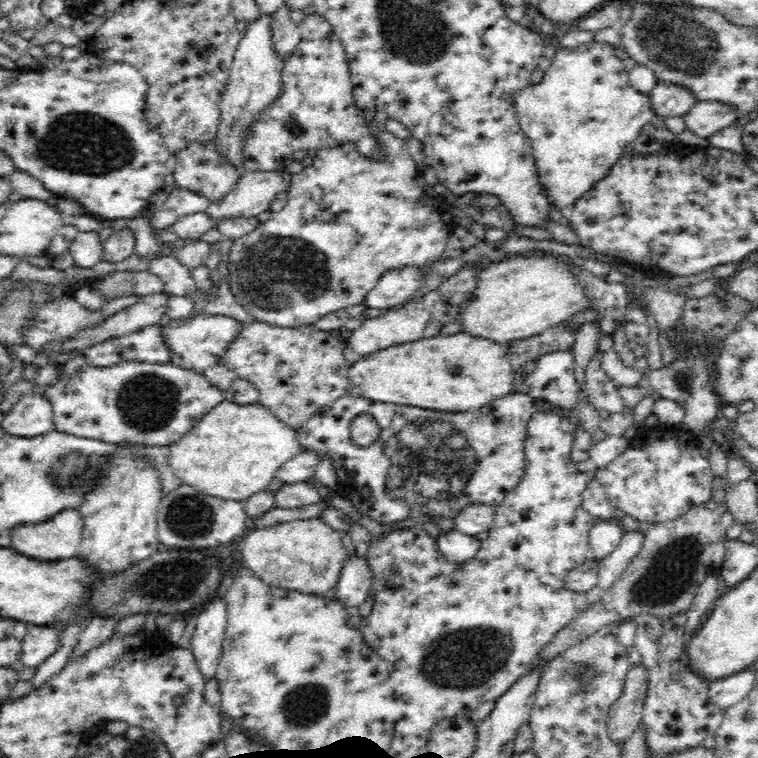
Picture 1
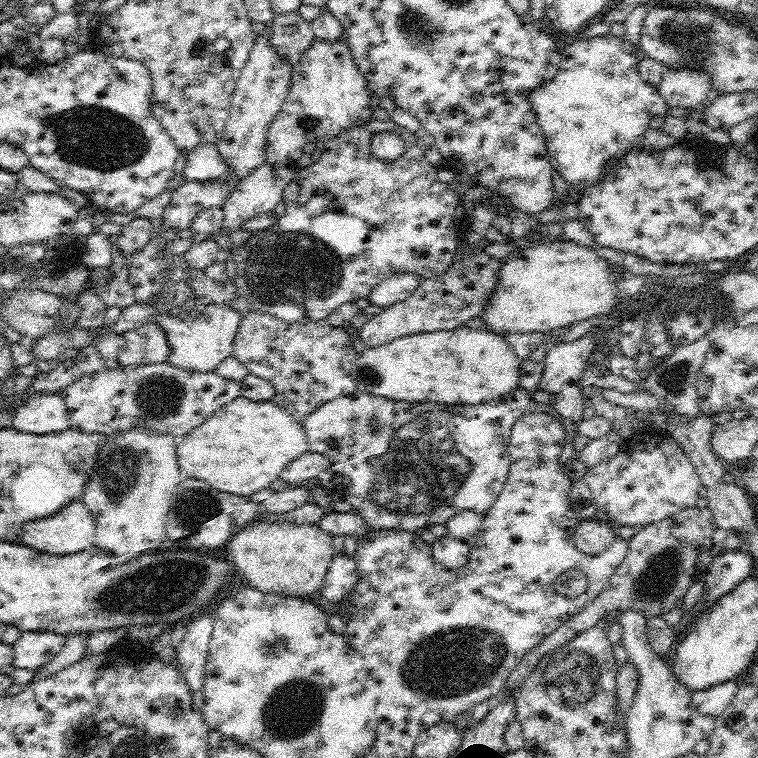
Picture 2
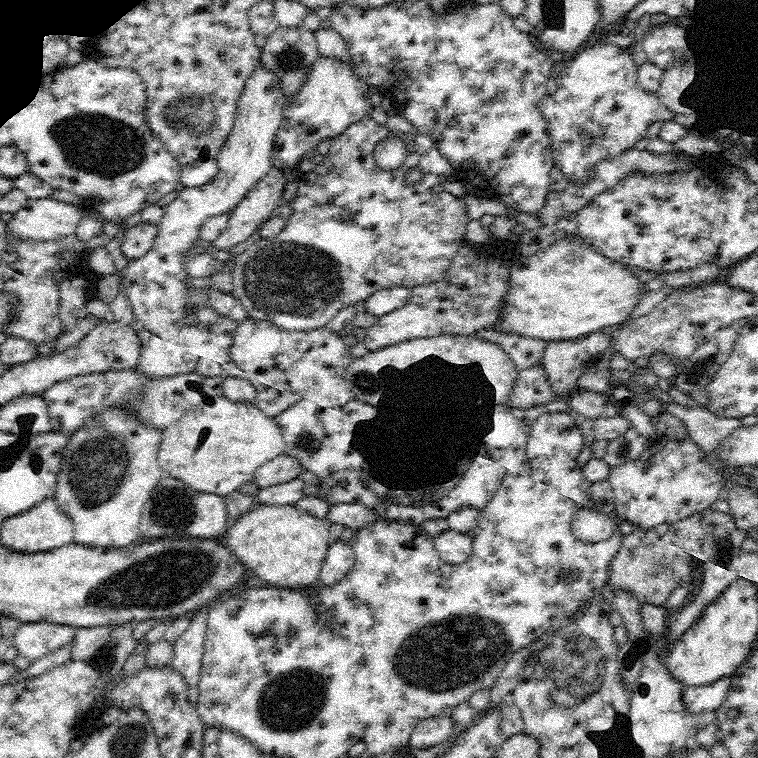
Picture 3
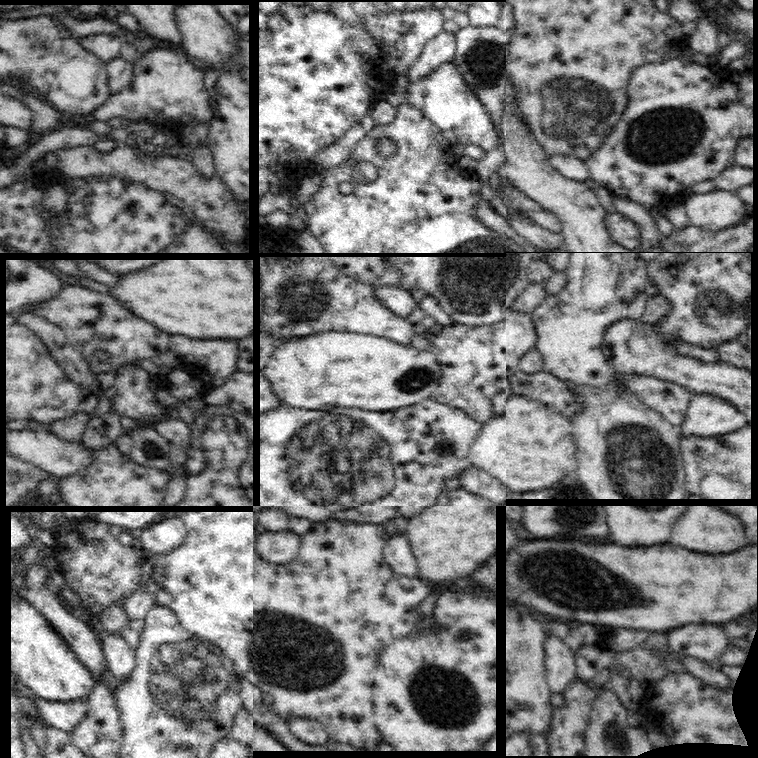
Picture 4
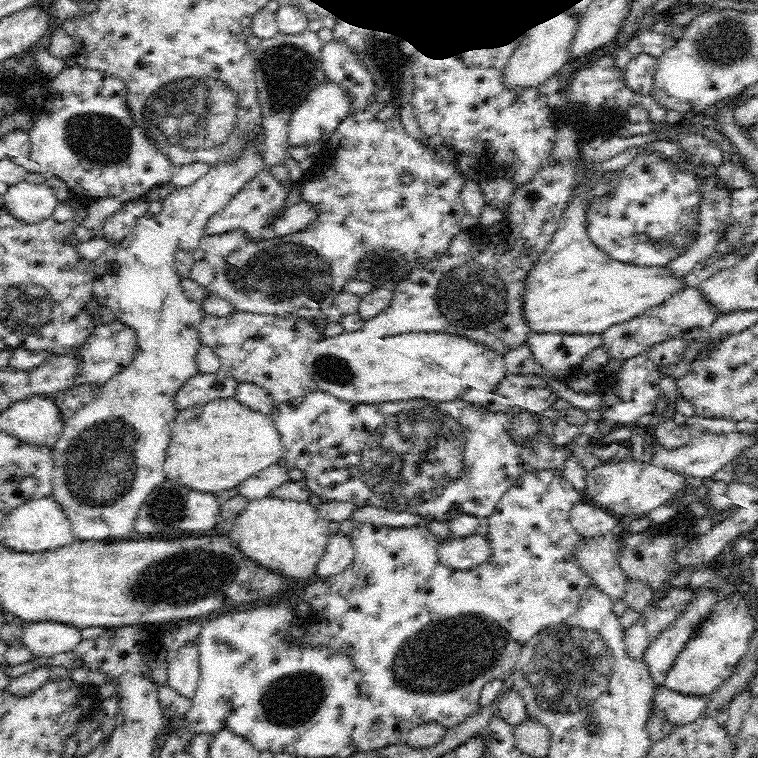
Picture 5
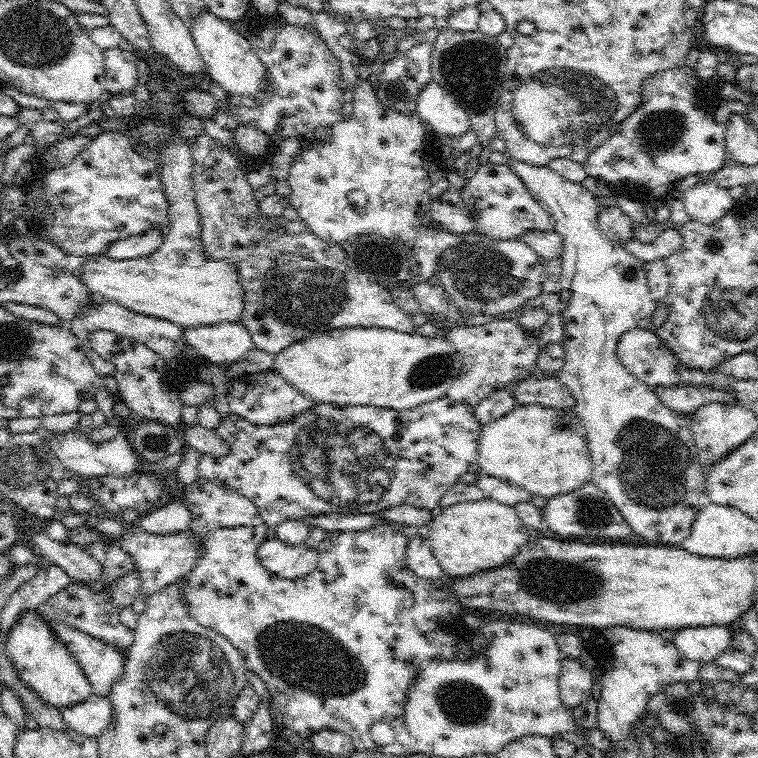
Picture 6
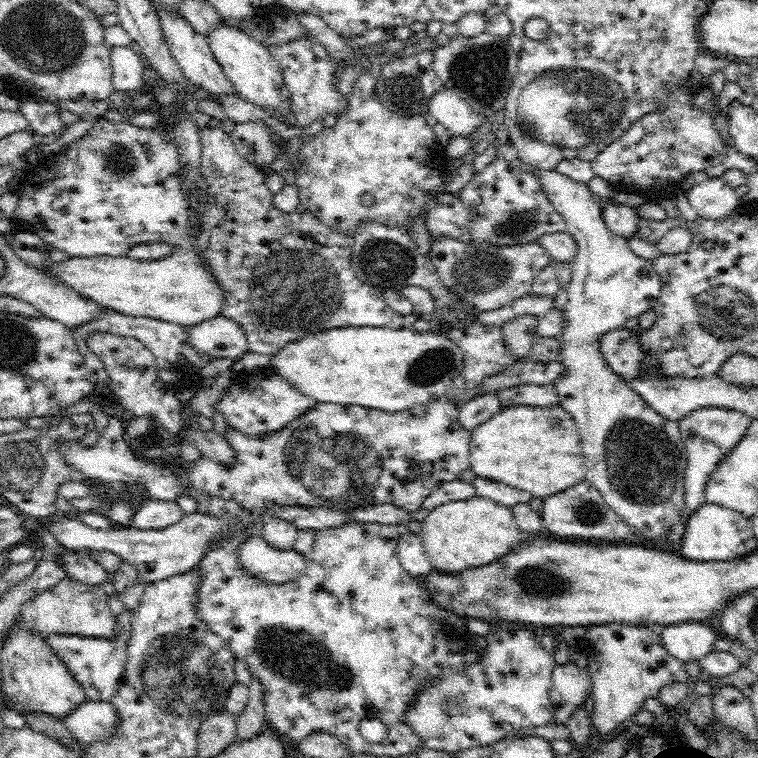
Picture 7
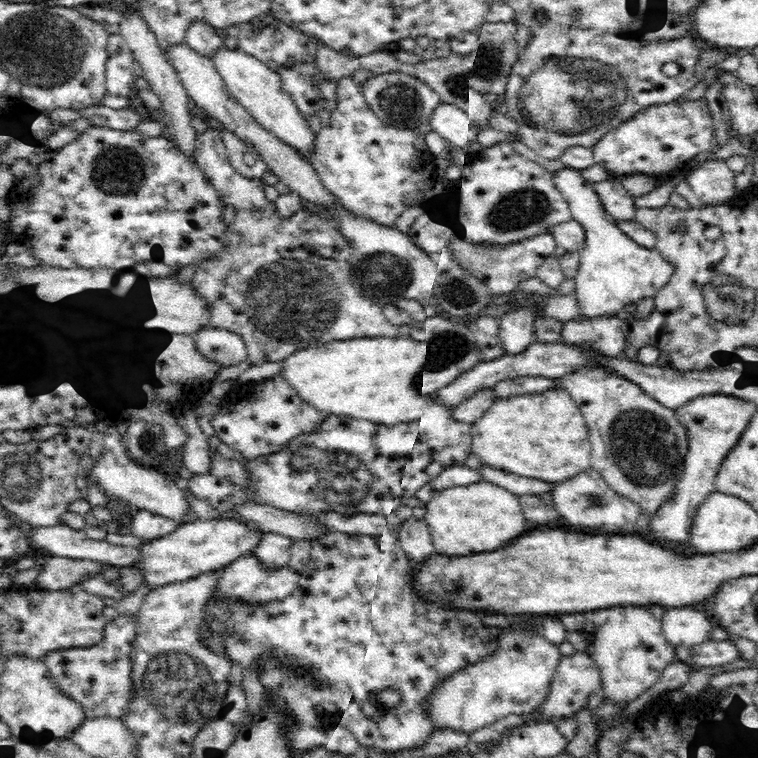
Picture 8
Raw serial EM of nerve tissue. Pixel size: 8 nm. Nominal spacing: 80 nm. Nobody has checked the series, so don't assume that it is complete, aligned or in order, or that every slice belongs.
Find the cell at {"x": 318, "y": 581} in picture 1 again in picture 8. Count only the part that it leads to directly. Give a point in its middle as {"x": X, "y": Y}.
{"x": 481, "y": 518}

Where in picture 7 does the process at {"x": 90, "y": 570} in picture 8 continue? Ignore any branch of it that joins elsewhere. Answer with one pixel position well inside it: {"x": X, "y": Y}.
{"x": 2, "y": 617}

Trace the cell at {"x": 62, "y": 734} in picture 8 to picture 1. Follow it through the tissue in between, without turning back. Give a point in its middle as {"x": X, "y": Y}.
{"x": 746, "y": 621}

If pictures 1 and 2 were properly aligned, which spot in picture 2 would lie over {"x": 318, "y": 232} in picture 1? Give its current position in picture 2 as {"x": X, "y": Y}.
{"x": 329, "y": 228}

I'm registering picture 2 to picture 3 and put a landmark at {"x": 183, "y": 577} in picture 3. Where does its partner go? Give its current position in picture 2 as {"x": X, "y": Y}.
{"x": 184, "y": 586}

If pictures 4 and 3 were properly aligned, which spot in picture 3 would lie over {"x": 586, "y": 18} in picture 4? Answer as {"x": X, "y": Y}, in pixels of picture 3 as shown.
{"x": 178, "y": 24}

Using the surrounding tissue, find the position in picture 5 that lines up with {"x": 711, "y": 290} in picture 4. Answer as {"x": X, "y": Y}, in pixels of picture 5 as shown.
{"x": 29, "y": 291}

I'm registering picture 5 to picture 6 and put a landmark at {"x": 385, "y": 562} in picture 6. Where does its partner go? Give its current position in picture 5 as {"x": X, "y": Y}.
{"x": 371, "y": 557}

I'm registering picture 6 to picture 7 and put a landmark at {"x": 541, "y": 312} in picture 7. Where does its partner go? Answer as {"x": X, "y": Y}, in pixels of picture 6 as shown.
{"x": 550, "y": 312}

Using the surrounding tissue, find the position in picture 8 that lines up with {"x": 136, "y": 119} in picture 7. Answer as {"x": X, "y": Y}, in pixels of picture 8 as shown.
{"x": 133, "y": 131}

